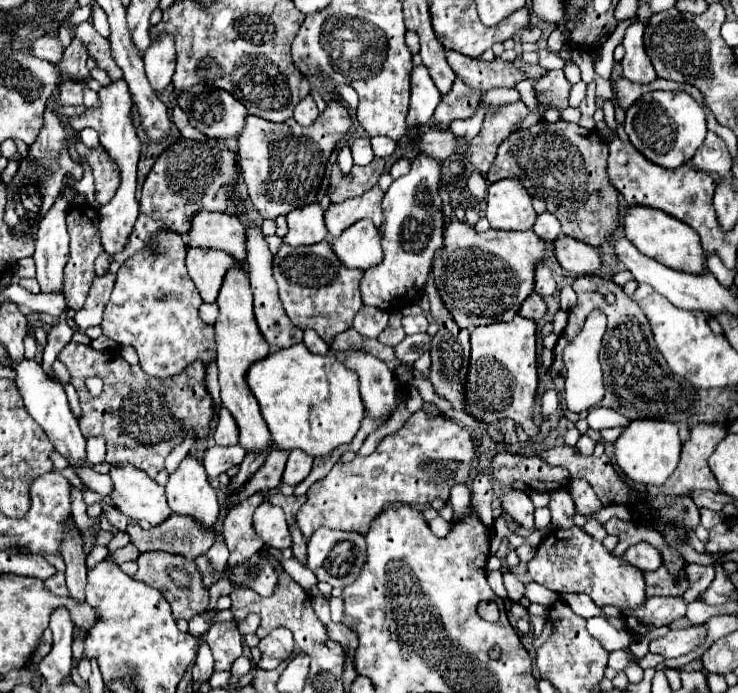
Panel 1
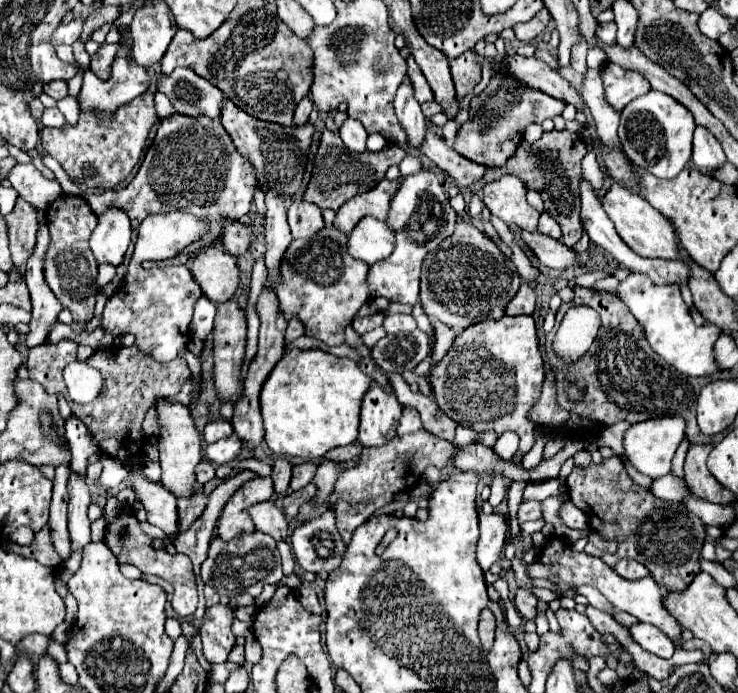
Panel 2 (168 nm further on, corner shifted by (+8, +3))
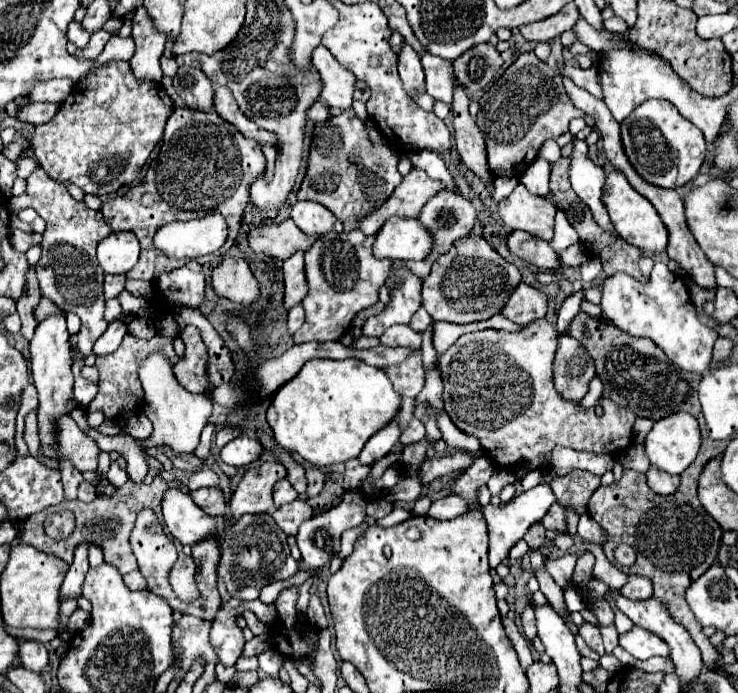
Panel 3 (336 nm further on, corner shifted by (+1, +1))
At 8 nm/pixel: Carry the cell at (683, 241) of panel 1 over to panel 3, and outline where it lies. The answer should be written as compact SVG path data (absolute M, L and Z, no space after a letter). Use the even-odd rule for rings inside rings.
M617 170L607 174L605 180L605 188L603 188L603 202L607 204L609 216L615 224L617 234L629 242L631 246L643 250L645 254L659 254L667 250L667 240L669 240L669 232L665 228L665 224L661 222L661 216L655 212L655 208L651 208L651 204L647 202L647 198L643 198L629 182L623 174L619 174Z

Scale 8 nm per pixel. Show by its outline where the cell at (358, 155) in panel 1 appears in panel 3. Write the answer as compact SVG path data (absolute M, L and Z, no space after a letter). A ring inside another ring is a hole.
M325 46L315 48L313 66L319 70L319 74L323 78L323 84L325 84L323 92L321 92L321 98L329 106L335 106L335 108L341 108L341 110L351 108L355 76L349 74L345 68L341 68Z

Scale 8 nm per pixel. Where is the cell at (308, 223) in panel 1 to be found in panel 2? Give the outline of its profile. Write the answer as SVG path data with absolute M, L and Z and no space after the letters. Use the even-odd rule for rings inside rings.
M292 200L288 204L288 224L294 238L306 238L324 228L322 210L306 200Z

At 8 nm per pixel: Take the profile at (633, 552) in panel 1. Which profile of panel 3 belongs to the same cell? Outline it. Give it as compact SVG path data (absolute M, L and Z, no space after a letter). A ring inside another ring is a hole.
M627 574L627 584L621 588L621 594L633 600L645 600L653 596L653 588L651 588L651 580L647 580L645 576L635 576L635 574Z

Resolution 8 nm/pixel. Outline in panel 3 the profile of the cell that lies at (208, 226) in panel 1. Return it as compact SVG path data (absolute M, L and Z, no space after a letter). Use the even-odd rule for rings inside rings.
M285 220L279 226L253 228L247 234L247 240L255 254L285 260L297 250L307 250L317 240L317 236L307 236L295 226L293 220Z

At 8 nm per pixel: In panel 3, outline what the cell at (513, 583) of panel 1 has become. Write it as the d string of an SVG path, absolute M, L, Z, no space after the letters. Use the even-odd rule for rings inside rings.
M525 608L521 614L521 622L523 622L523 632L529 640L533 640L537 636L535 632L535 612L531 612L531 608Z

